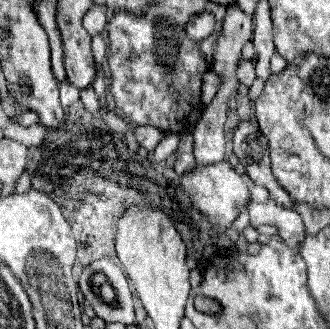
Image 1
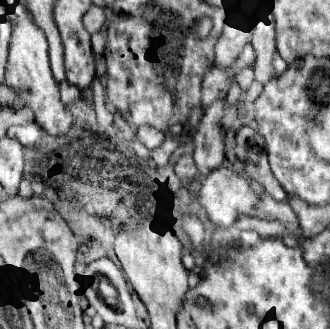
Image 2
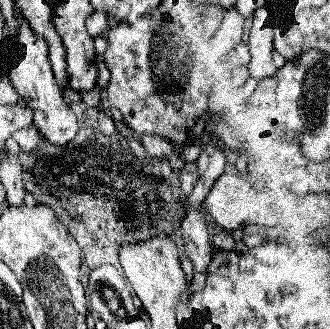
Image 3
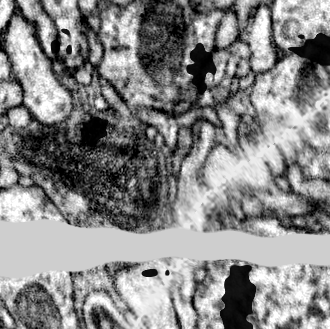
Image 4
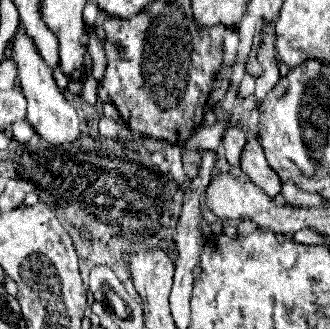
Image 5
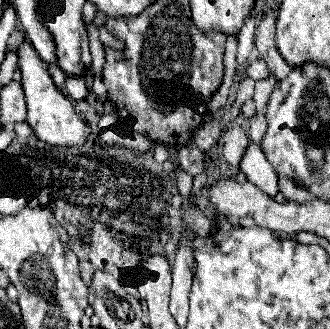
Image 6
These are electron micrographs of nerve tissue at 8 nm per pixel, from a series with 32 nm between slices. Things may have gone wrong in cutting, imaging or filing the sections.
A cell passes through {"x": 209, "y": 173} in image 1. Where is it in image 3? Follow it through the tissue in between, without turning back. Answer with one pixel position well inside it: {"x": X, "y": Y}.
{"x": 232, "y": 204}

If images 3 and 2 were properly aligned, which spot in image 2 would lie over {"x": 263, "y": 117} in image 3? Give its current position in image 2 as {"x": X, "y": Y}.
{"x": 269, "y": 121}

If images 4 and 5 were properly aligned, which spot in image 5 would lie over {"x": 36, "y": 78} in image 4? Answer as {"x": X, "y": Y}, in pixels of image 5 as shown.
{"x": 40, "y": 92}

